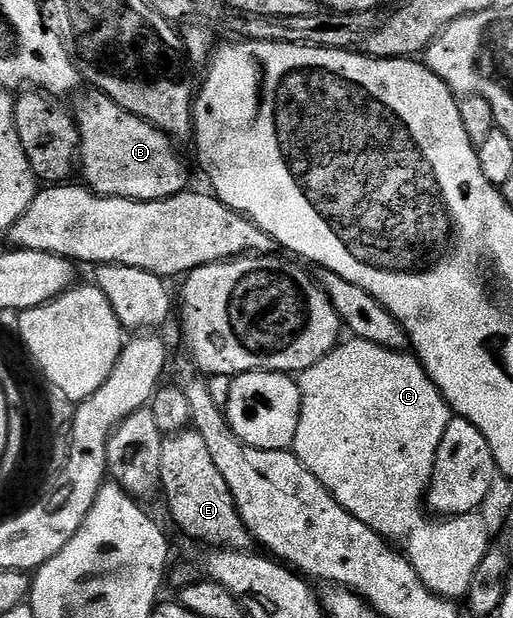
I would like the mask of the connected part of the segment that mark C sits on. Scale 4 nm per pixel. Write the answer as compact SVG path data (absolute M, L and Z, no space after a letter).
M351 337L349 341L343 341L339 344L333 352L328 356L324 356L324 360L320 360L320 364L312 364L312 368L308 368L303 374L297 375L296 381L300 388L302 407L300 408L300 424L296 428L292 452L304 464L304 468L308 468L308 472L312 472L312 476L316 476L316 480L320 480L320 484L324 484L324 488L328 488L328 492L332 497L348 512L352 512L352 516L356 516L356 520L368 524L368 528L372 528L377 534L381 534L383 538L401 547L406 557L410 559L412 568L420 576L422 583L433 594L447 600L465 599L474 579L476 568L480 568L484 556L492 546L490 534L486 531L486 522L484 519L478 518L482 516L477 513L443 520L441 517L431 516L424 505L428 498L430 477L434 471L436 452L440 448L440 440L444 440L444 428L448 428L452 417L450 405L444 400L444 396L438 391L436 384L428 376L428 372L422 367L422 363L418 361L413 353L390 350L387 346L372 344L368 340L360 340L356 337Z

